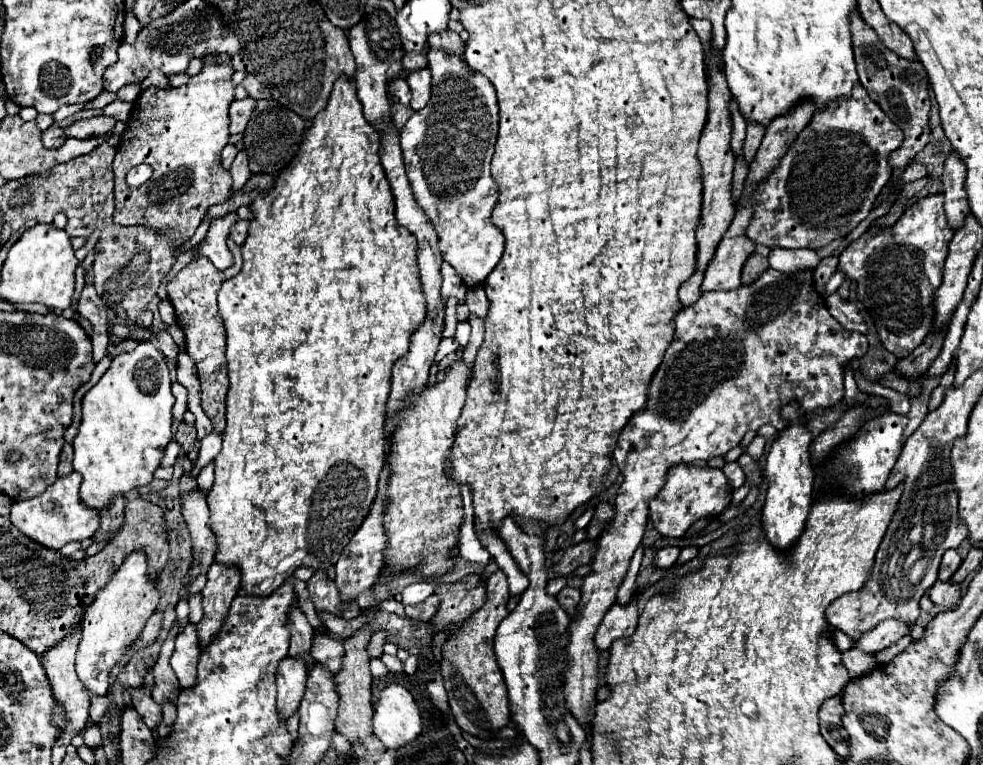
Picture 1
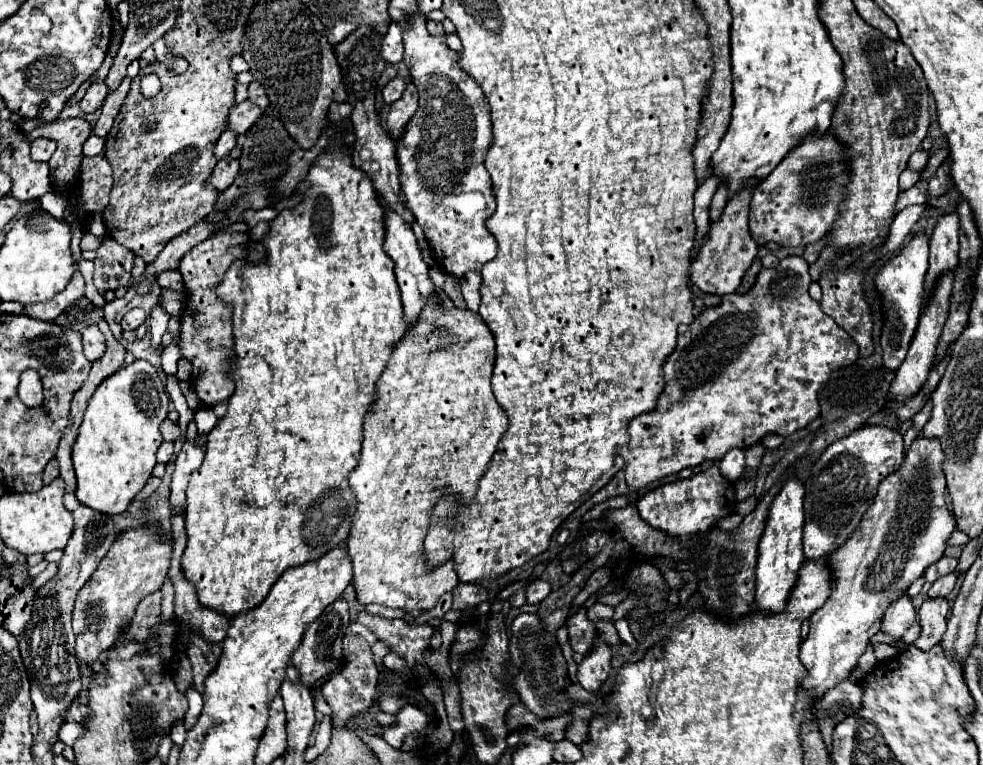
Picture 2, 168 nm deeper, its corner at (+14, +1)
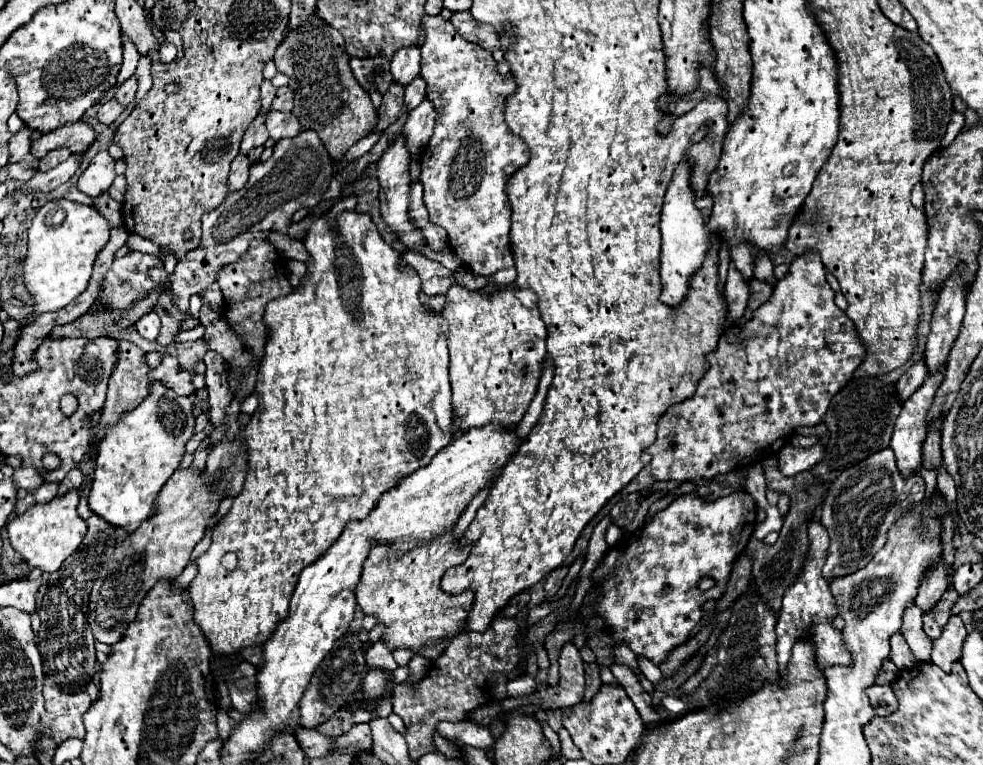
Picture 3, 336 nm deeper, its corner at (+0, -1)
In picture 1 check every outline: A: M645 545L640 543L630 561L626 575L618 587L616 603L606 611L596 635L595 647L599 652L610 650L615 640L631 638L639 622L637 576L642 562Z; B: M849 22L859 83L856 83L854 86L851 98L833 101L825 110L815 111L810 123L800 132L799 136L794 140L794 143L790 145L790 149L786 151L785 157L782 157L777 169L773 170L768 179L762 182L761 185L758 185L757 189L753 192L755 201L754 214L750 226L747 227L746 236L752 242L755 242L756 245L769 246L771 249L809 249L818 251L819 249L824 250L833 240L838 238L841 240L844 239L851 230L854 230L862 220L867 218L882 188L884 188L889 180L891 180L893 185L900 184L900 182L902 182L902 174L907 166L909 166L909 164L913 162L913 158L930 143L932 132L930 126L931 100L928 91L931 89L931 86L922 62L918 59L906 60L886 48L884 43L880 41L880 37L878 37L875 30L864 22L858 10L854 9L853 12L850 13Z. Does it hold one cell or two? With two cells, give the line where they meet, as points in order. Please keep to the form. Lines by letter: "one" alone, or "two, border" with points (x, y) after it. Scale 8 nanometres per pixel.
A: two, border (636, 594), (625, 605), (616, 603)
B: two, border (858, 83), (903, 133), (903, 140), (887, 158), (891, 170), (891, 179)

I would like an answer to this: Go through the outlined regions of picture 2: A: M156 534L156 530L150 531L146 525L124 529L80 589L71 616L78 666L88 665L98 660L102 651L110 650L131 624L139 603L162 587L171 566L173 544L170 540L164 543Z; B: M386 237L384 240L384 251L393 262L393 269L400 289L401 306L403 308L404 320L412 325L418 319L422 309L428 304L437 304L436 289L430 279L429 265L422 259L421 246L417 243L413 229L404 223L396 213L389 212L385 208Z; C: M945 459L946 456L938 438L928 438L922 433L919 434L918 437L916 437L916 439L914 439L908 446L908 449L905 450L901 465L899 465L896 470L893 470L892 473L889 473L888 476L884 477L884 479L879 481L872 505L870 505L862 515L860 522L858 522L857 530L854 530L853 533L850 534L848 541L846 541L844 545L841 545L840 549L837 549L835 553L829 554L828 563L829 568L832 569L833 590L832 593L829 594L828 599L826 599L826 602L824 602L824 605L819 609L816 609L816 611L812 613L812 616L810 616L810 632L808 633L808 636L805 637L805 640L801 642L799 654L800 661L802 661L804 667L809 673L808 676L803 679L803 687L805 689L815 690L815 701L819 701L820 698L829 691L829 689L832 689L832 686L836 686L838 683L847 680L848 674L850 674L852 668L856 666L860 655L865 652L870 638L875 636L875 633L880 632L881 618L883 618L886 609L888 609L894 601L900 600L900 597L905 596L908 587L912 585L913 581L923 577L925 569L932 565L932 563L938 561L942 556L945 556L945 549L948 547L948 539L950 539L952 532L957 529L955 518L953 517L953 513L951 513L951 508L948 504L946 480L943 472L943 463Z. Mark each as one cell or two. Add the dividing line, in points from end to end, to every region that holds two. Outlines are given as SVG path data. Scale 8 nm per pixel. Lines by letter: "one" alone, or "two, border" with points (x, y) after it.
A: one
B: one
C: one

